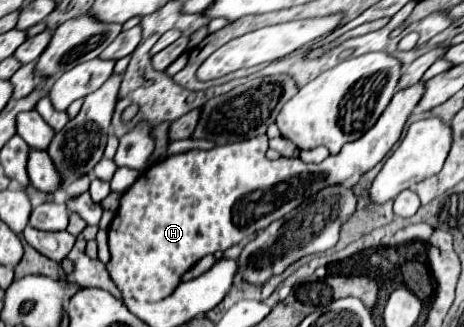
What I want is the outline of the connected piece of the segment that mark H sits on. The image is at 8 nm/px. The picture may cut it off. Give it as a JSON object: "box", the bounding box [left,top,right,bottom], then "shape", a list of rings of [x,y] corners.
{"box":[107,81,423,301],"shape":[[[419,81],[415,87],[397,91],[377,119],[377,123],[361,135],[357,141],[343,145],[337,155],[329,155],[319,165],[307,165],[301,159],[285,159],[279,157],[277,161],[269,161],[265,157],[267,151],[267,135],[243,139],[231,145],[219,145],[213,149],[191,149],[179,155],[169,155],[167,159],[151,165],[141,177],[121,195],[119,209],[109,225],[109,251],[111,259],[107,263],[109,277],[117,285],[117,289],[133,297],[137,301],[161,301],[169,297],[181,283],[185,271],[189,271],[199,259],[209,253],[225,251],[231,245],[237,245],[241,239],[263,231],[277,219],[283,219],[287,213],[297,209],[303,201],[311,199],[311,195],[319,193],[331,185],[343,185],[345,181],[359,179],[369,169],[373,169],[399,141],[403,133],[403,125],[407,117],[413,113],[417,99],[421,99],[423,83]]]}

